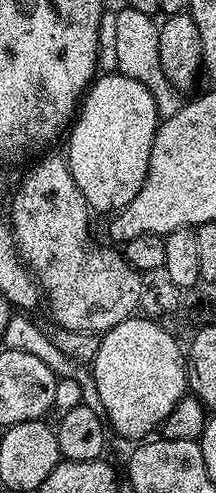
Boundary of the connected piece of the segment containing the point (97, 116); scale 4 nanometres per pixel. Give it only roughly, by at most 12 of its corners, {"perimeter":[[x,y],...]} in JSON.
{"perimeter":[[111,71],[88,86],[66,158],[89,210],[146,179],[154,95]]}

